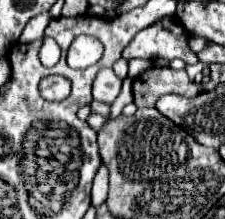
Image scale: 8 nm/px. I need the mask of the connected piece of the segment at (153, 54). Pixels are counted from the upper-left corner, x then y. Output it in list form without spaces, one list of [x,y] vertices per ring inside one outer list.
[[[166,16],[156,24],[140,30],[124,48],[122,58],[182,58],[186,64],[196,64],[198,56],[188,46],[190,34],[176,16]]]

